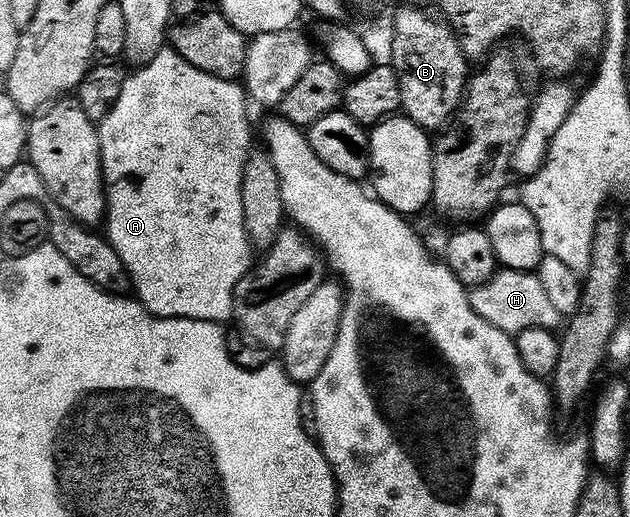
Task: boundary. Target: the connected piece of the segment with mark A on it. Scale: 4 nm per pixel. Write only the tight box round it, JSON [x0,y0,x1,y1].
[97,45,254,325]

